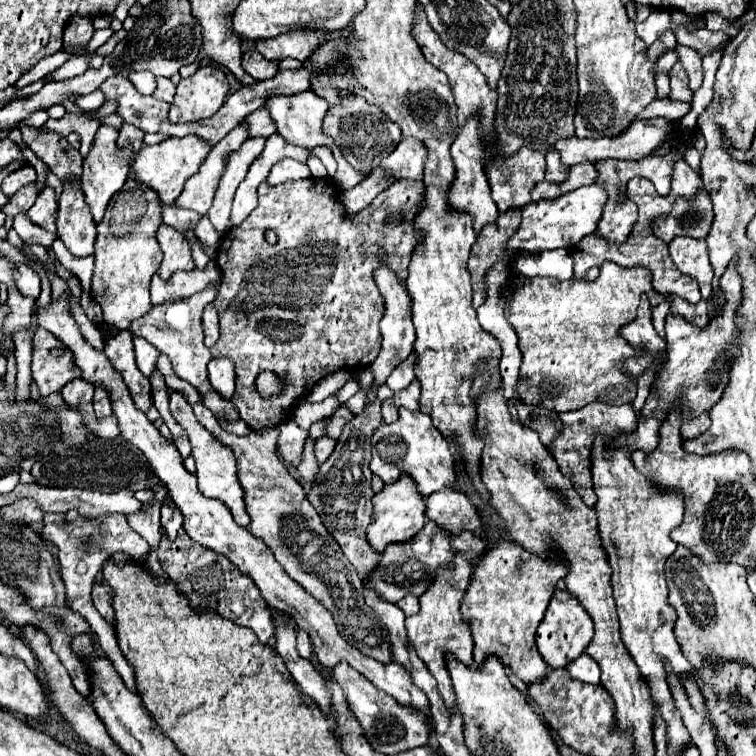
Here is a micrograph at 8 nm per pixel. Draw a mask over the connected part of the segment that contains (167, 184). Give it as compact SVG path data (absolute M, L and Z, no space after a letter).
M185 136L185 138L167 138L159 144L153 146L143 146L139 152L135 152L133 158L133 168L135 168L135 180L139 184L149 186L151 190L155 190L159 194L159 200L163 204L173 204L177 200L177 196L183 190L183 184L189 176L193 176L201 162L205 160L205 156L209 154L209 146L201 140L197 140L197 136Z

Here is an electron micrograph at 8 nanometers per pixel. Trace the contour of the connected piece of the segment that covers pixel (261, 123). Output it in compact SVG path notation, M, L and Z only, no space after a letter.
M259 108L259 112L251 112L249 116L245 116L245 124L251 138L267 138L275 132L275 124L271 124L271 118L267 116L267 112L263 112L263 108Z

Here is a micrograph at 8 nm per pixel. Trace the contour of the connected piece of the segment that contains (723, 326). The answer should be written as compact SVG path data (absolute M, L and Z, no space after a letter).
M737 262L729 264L725 274L721 276L719 294L723 294L725 302L721 304L719 310L715 310L715 314L709 316L709 322L703 328L685 320L683 316L667 314L667 326L665 326L667 368L663 368L663 380L659 380L659 400L647 398L647 402L641 410L641 412L647 412L647 416L667 418L667 414L673 408L673 402L681 400L683 438L695 438L709 428L709 424L711 424L709 410L723 396L723 392L729 384L729 368L733 364L733 358L739 354L739 346L735 340L739 334L737 310L739 310L741 298L743 298L743 280L737 274Z

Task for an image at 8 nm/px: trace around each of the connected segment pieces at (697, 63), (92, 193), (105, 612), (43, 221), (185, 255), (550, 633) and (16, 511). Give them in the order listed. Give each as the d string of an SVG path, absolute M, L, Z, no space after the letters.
M677 46L675 52L677 52L679 62L683 64L687 76L689 76L689 88L695 92L701 86L701 82L703 82L701 56L697 52L691 52L691 48L683 48L683 46Z
M101 124L101 128L95 134L95 140L91 144L89 154L83 158L81 184L83 184L83 194L85 194L85 200L91 208L95 222L99 222L103 218L103 212L105 212L111 196L123 188L123 184L131 172L131 156L133 154L129 148L117 146L117 136L119 136L119 132L115 128Z
M95 584L93 586L93 604L101 612L101 616L113 624L113 608L111 608L111 592L109 592L109 588L105 588L101 584Z
M45 186L37 202L29 208L27 216L31 218L31 222L47 228L49 232L57 232L57 226L55 226L57 214L59 214L59 204L55 198L55 190L51 186Z
M161 224L157 230L157 242L163 250L163 262L159 268L159 276L163 280L167 280L177 270L193 270L195 268L191 250L189 250L189 242L179 230Z
M571 598L571 620L567 618L567 612L563 612L561 608L547 608L545 618L537 628L537 648L543 660L549 664L549 668L565 668L587 648L591 636L593 636L593 620L579 604L579 600Z
M21 498L21 500L17 500L17 504L5 506L5 510L1 514L3 514L5 522L11 522L11 524L25 522L25 524L29 524L35 530L43 528L43 516L45 516L45 512L31 498Z

